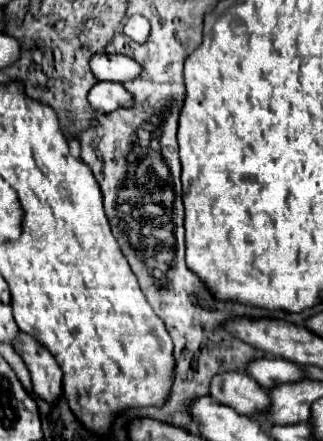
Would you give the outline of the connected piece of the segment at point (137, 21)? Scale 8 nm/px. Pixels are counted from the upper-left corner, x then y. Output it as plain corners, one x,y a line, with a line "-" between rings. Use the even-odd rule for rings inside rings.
129,16
121,32
127,34
129,38
133,38
135,42
143,42
149,36
149,24
143,16

